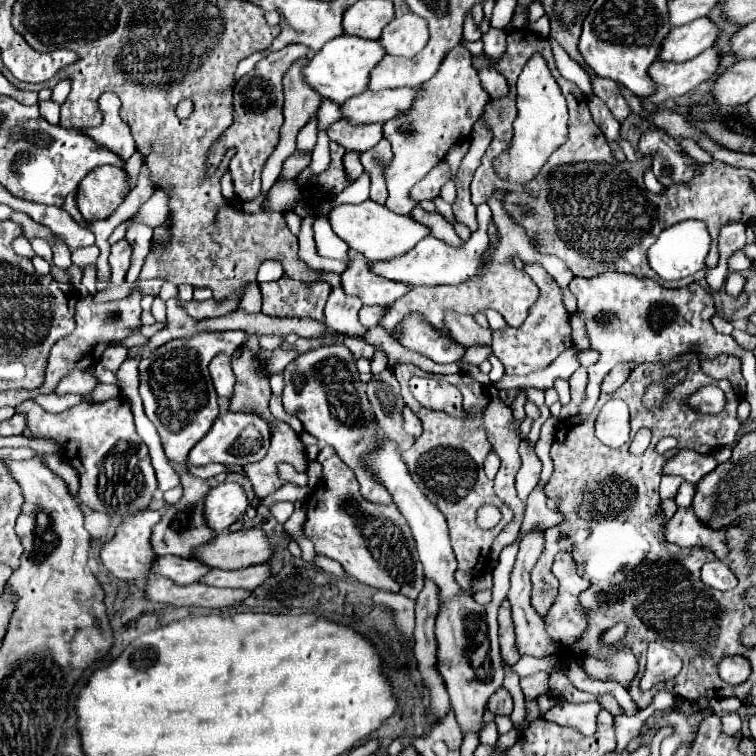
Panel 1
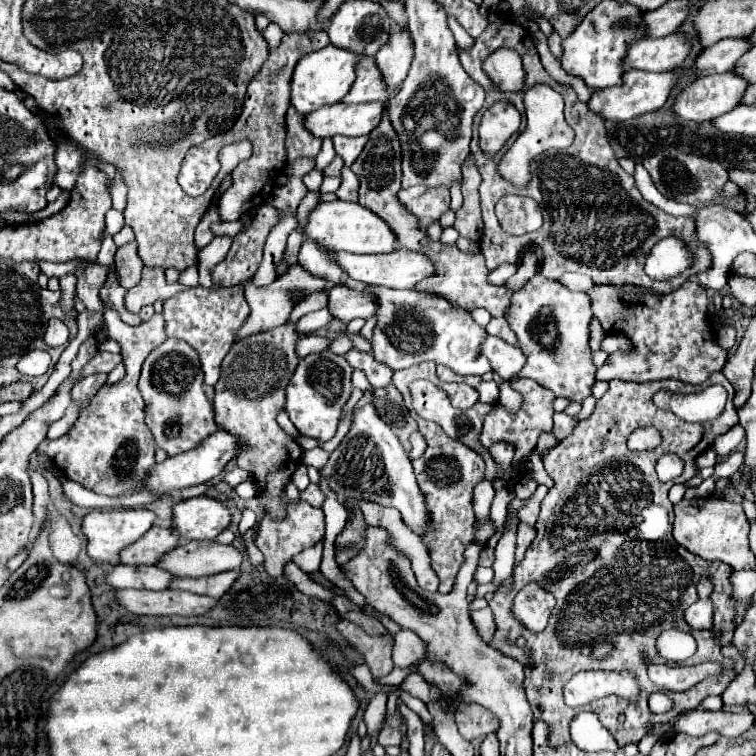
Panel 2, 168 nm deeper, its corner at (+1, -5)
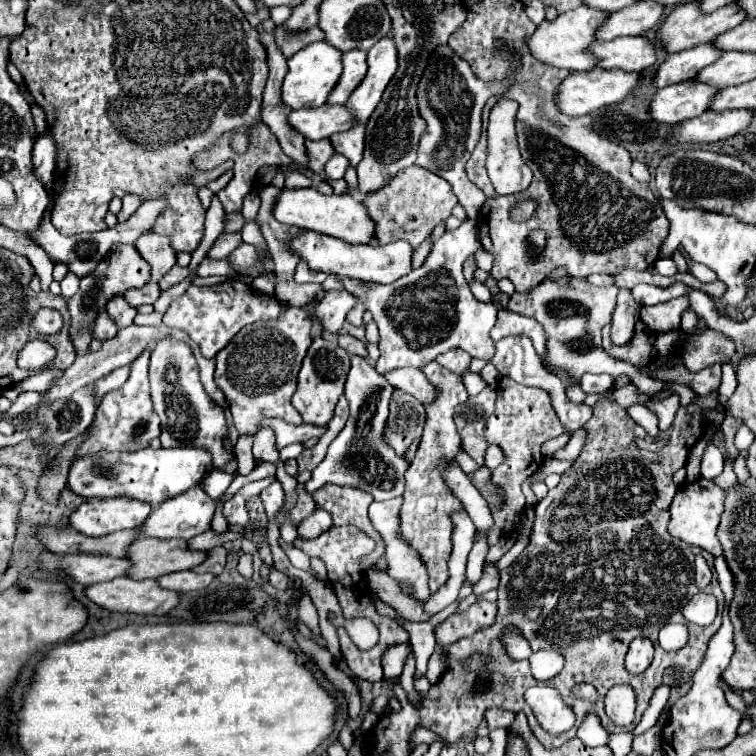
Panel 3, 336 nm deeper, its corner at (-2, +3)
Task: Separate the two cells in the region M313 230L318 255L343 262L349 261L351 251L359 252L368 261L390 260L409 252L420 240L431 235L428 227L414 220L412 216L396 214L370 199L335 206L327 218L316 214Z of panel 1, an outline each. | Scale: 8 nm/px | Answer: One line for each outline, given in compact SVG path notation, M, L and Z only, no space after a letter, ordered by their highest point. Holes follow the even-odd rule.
M370 199L335 206L329 212L327 219L334 229L335 235L338 235L351 251L359 252L359 255L365 256L368 261L390 260L401 256L414 248L420 240L431 235L428 227L414 220L412 216L396 214L386 206Z
M316 214L314 225L315 247L318 249L318 255L343 262L349 261L351 249L335 235L329 220L324 216Z

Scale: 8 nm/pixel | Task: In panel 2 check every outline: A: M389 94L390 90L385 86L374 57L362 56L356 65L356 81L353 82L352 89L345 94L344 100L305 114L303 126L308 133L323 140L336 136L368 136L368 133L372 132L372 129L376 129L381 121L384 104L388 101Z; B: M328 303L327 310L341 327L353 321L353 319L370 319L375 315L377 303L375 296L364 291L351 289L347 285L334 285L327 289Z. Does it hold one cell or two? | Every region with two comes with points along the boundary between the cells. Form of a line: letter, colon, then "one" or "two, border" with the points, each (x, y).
A: two, border (342, 102), (351, 104), (379, 100), (383, 104)
B: one

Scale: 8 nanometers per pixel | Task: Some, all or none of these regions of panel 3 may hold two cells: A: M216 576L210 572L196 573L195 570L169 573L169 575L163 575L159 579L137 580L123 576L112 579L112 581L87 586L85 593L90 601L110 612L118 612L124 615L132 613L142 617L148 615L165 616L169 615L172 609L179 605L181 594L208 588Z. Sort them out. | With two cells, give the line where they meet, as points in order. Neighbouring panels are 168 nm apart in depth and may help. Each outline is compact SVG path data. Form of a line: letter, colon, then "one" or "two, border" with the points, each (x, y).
A: two, border (157, 579), (157, 582), (163, 588), (177, 590), (181, 593)

